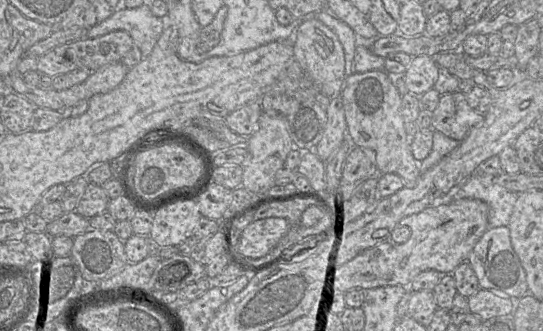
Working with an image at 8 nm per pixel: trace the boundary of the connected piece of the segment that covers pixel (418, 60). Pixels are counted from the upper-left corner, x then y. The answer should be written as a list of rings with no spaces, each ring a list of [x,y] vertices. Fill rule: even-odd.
[[[413,57],[409,68],[404,74],[405,85],[413,95],[421,96],[434,87],[437,81],[439,67],[433,57]]]

